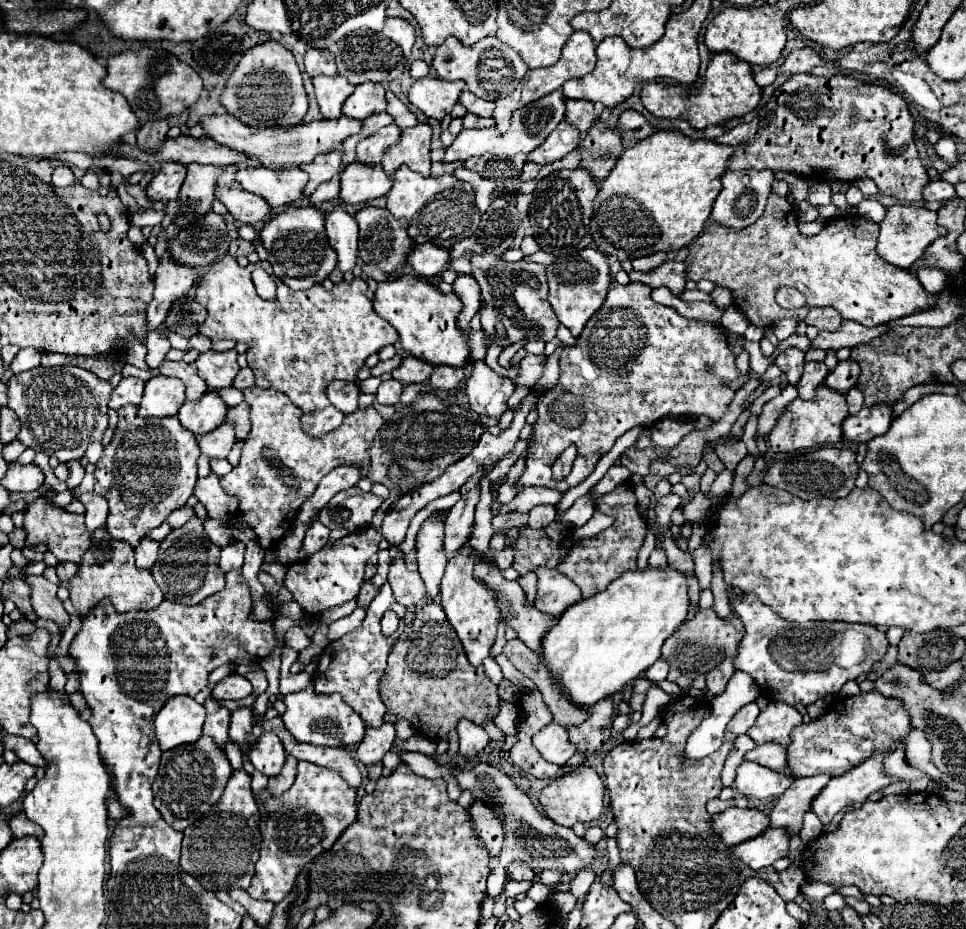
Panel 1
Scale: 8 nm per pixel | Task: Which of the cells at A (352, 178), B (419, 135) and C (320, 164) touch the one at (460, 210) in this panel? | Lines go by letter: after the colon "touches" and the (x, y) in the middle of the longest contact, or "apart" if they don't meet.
A: touches (390, 187)
B: touches (410, 170)
C: apart

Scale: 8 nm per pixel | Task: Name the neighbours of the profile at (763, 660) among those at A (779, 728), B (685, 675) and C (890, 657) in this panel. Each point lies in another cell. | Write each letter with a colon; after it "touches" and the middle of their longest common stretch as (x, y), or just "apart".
A: touches (784, 702)
B: touches (743, 634)
C: touches (880, 659)

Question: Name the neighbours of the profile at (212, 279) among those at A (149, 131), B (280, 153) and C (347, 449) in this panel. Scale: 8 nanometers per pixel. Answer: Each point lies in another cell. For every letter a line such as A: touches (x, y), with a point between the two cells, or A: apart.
A: apart
B: apart
C: touches (301, 412)

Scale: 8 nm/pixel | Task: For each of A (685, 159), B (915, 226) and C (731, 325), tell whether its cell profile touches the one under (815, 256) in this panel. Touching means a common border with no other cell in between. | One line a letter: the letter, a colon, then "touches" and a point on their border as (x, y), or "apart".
A: touches (700, 233)
B: touches (882, 257)
C: touches (742, 312)

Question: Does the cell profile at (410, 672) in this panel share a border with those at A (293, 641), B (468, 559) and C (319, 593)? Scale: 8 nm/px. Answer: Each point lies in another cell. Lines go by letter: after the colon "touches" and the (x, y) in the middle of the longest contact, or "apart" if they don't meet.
A: apart
B: touches (456, 635)
C: apart

